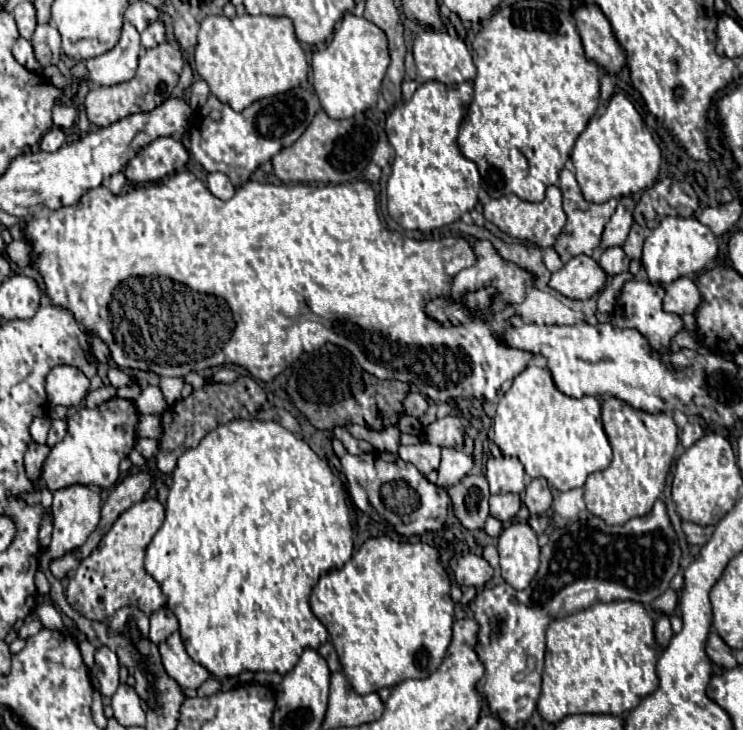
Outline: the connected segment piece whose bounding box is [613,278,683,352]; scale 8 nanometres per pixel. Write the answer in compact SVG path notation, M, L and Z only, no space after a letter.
M627 280L621 288L621 292L617 294L617 302L615 302L615 310L613 310L613 324L621 326L621 328L635 328L639 330L647 342L653 346L653 350L665 350L671 346L671 340L675 338L675 334L679 334L683 330L683 320L677 314L667 314L663 312L663 296L665 290L663 286L651 286L645 280Z

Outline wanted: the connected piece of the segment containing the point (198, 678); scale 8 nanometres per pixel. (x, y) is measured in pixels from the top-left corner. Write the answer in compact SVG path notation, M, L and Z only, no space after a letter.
M173 632L165 642L161 642L159 652L167 674L183 688L199 688L211 676L209 670L189 658L179 632Z

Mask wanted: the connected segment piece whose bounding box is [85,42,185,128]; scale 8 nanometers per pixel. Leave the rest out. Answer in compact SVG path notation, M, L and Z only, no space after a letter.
M167 42L157 44L155 48L149 48L139 58L137 74L129 82L121 82L115 86L93 86L89 94L85 96L85 112L91 124L95 126L111 126L113 122L119 122L121 118L127 118L131 114L139 112L151 112L161 102L173 98L175 86L179 82L179 74L185 66L185 60L177 46L171 46Z

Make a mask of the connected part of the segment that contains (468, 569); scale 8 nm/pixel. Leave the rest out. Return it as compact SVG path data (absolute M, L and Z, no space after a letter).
M465 554L457 560L457 568L455 568L455 582L465 588L465 586L485 586L489 580L493 578L493 570L491 566L475 556L475 554Z

